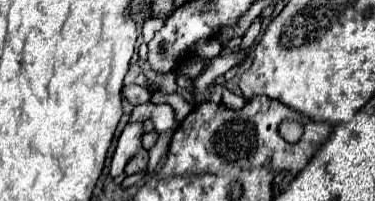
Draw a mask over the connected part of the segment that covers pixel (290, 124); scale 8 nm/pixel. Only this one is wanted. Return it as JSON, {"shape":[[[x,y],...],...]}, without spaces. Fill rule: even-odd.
{"shape":[[[286,120],[280,124],[279,132],[284,140],[294,144],[301,138],[303,134],[303,126],[295,121]]]}

